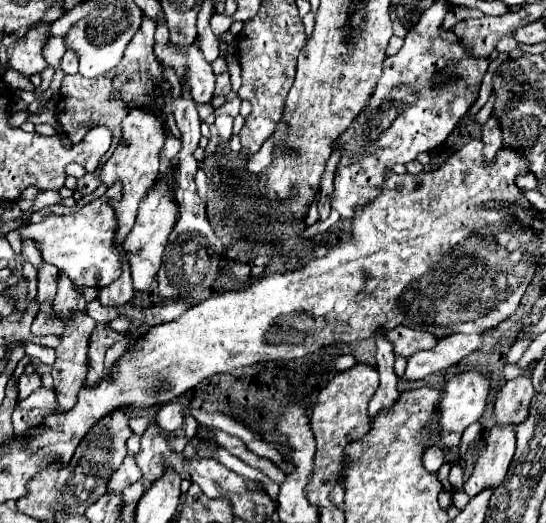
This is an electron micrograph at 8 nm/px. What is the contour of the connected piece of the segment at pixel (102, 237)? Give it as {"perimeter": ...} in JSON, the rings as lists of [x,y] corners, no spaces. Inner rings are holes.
{"perimeter":[[[114,183],[100,199],[86,203],[82,209],[70,215],[48,215],[40,223],[30,223],[20,229],[22,239],[30,237],[38,243],[42,251],[42,259],[56,265],[62,273],[66,273],[80,287],[106,287],[116,281],[122,273],[122,261],[128,261],[128,253],[124,253],[122,245],[116,245],[116,211],[112,207],[114,201],[120,201],[122,185]]]}

